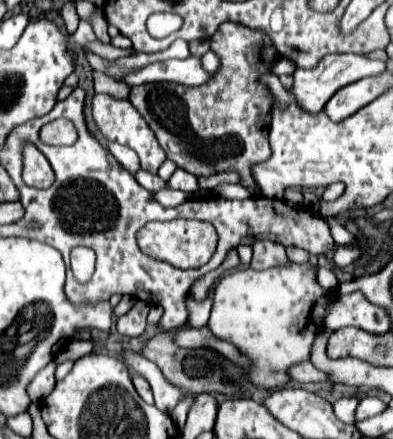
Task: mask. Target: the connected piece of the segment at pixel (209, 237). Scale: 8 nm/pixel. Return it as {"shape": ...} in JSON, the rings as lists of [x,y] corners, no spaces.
{"shape":[[[170,220],[170,222],[148,222],[138,232],[138,246],[140,250],[156,260],[168,262],[176,268],[196,268],[208,262],[216,248],[216,230],[210,222],[202,220]]]}

